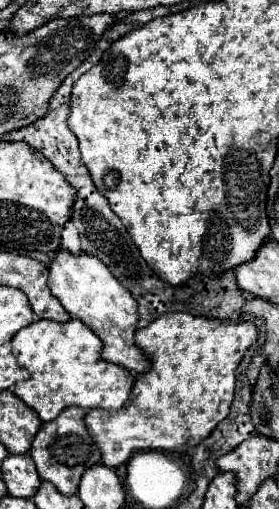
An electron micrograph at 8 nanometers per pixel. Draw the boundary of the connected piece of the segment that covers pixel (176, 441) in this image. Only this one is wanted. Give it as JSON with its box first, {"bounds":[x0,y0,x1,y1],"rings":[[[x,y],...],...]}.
{"bounds":[85,313,257,469],"rings":[[[165,313],[147,327],[135,331],[135,343],[149,359],[151,367],[139,373],[125,407],[117,411],[91,409],[85,415],[85,427],[101,451],[103,465],[115,469],[129,461],[139,451],[177,451],[189,449],[189,441],[199,445],[209,433],[227,417],[235,393],[235,369],[243,359],[247,347],[257,339],[257,327],[251,321],[227,323],[217,319],[193,317],[191,313]]]}

